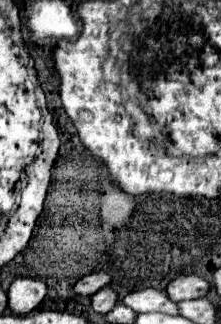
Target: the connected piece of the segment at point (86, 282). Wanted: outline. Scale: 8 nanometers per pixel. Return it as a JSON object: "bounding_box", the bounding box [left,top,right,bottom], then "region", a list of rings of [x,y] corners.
{"bounding_box":[75,271,113,297],"region":[[[95,271],[95,273],[89,273],[89,275],[81,277],[81,279],[75,283],[75,293],[85,295],[85,297],[91,297],[91,295],[95,295],[101,287],[107,287],[111,281],[113,281],[111,273]]]}

